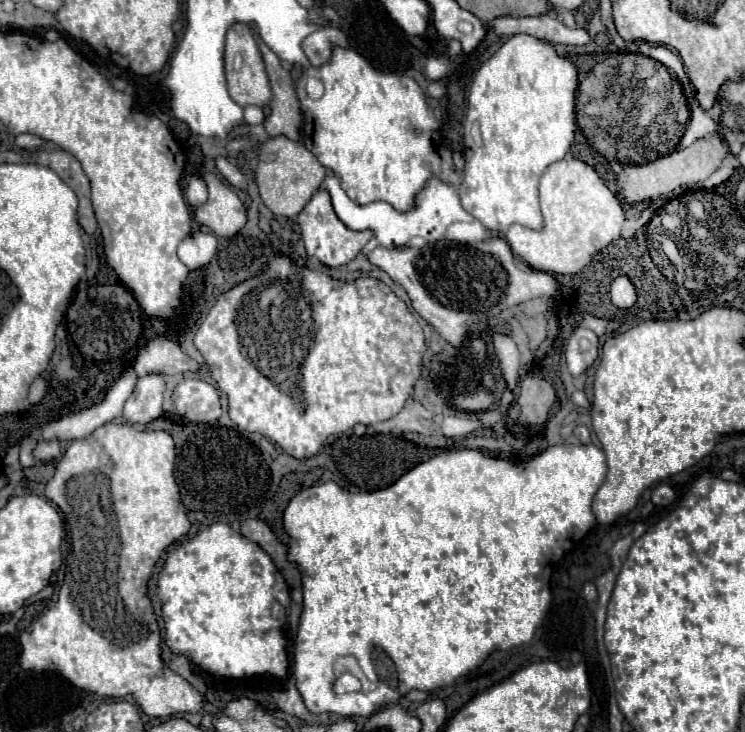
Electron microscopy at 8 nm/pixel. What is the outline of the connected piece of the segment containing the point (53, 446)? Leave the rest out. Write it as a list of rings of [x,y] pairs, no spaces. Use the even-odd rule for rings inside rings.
[[[42,442],[34,450],[36,460],[54,460],[60,456],[60,442]]]

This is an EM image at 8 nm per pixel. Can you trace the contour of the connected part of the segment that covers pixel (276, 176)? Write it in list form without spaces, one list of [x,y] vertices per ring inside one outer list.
[[[276,136],[266,140],[258,150],[256,184],[260,188],[262,202],[272,210],[274,216],[296,220],[298,214],[308,204],[308,200],[312,198],[312,194],[322,186],[324,176],[326,176],[326,168],[300,142],[292,142],[284,136]]]

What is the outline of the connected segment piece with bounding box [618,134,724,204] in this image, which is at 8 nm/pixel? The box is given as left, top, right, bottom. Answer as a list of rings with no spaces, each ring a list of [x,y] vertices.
[[[718,134],[698,140],[694,142],[690,148],[686,150],[676,150],[668,156],[662,156],[660,160],[654,160],[650,164],[642,164],[642,166],[628,166],[618,174],[618,186],[622,190],[624,202],[634,204],[640,200],[650,200],[650,198],[658,198],[660,194],[672,192],[672,194],[682,194],[686,190],[692,188],[692,184],[706,180],[714,170],[718,170],[720,162],[724,158],[724,144],[720,140]]]

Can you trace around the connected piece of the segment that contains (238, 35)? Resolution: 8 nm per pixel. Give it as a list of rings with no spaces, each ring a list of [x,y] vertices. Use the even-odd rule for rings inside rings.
[[[236,22],[234,26],[230,26],[230,30],[226,34],[224,64],[226,64],[228,90],[230,90],[232,100],[236,100],[236,104],[240,104],[240,106],[248,106],[248,104],[266,106],[270,102],[272,92],[270,92],[266,70],[264,70],[262,54],[260,54],[258,46],[256,46],[256,40],[254,40],[250,28],[246,24],[242,24],[242,22]]]

